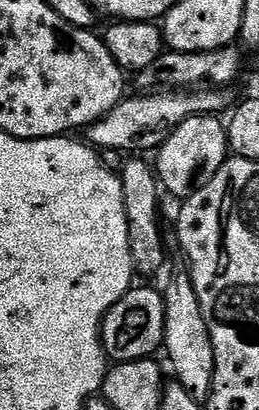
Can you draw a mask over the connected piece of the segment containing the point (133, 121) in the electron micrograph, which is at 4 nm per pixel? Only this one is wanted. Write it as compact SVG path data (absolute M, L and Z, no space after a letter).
M190 90L187 92L159 91L157 94L137 95L131 100L130 97L123 98L111 112L104 114L104 118L100 118L85 129L85 139L95 149L101 150L103 153L153 153L162 147L166 137L176 130L176 126L180 126L180 122L184 122L189 116L221 113L221 108L226 104L227 93L222 90Z

